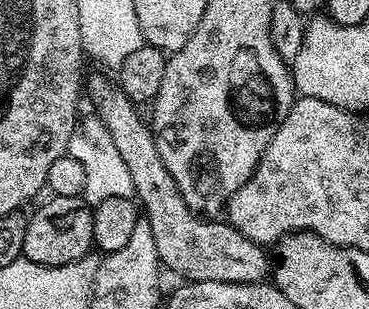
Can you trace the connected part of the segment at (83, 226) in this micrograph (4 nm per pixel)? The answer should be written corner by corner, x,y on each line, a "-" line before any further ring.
52,194
48,203
39,203
33,217
27,220
22,258
46,267
69,265
84,259
93,251
92,208
86,199

